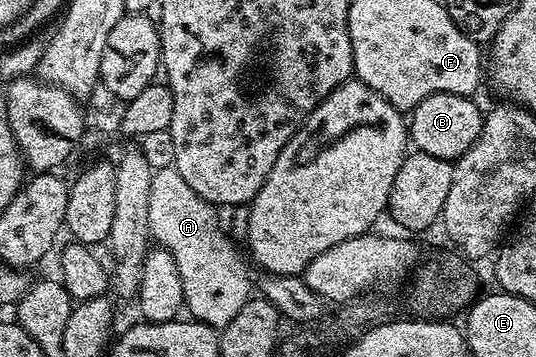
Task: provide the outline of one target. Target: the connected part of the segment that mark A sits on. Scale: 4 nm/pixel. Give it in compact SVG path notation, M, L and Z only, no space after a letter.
M174 169L157 170L153 174L149 207L151 238L168 250L178 264L187 314L192 314L189 316L197 322L220 331L234 321L242 306L248 303L254 283L248 277L248 267L243 257L224 236L216 211L217 208L198 197L198 193L194 193L194 189L190 189Z

